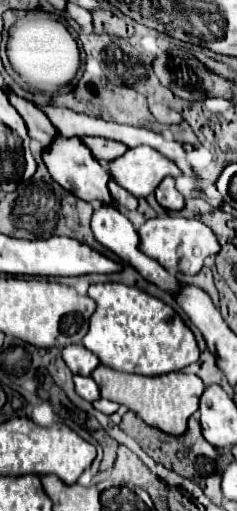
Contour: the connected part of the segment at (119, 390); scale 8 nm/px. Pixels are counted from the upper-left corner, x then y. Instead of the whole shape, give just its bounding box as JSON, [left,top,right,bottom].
[91,364,203,436]

